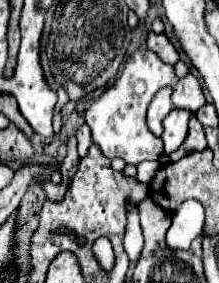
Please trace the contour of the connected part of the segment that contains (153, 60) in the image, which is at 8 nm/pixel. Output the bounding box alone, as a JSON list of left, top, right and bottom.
[85,49,175,163]

